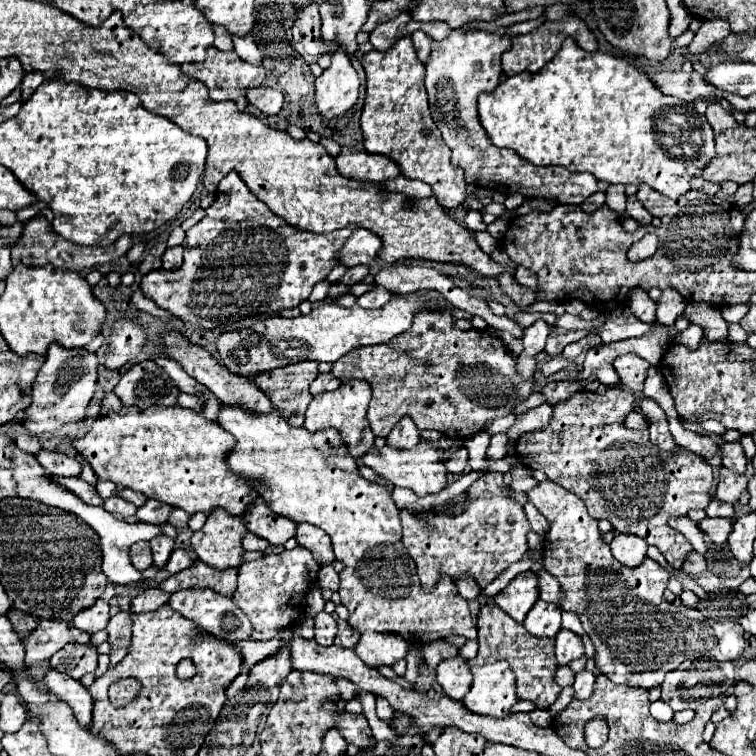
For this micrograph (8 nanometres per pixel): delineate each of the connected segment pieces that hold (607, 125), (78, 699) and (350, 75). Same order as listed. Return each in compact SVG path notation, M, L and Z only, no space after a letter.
M568 38L564 40L562 48L554 54L554 58L544 64L542 70L514 74L514 76L506 78L504 82L500 82L492 92L482 92L478 96L478 116L480 116L480 122L486 128L486 132L490 136L490 142L494 146L498 146L498 148L512 148L514 152L518 152L522 158L530 160L536 166L560 164L560 166L568 168L570 172L590 172L598 180L606 180L610 184L642 184L642 182L646 182L648 186L652 186L654 190L662 192L668 198L678 198L686 190L690 190L690 178L694 176L694 172L698 168L708 166L708 162L716 154L714 152L714 132L712 132L712 126L708 124L706 116L700 116L696 112L680 112L680 110L682 110L682 106L678 106L672 96L666 96L658 86L654 86L654 82L648 78L648 74L642 72L640 68L636 68L634 64L626 62L624 58L616 58L612 54L600 52L600 50L586 52L586 50L578 48L576 40L568 40Z
M48 670L42 678L42 684L46 688L46 692L58 696L62 702L66 702L72 712L74 718L86 726L92 720L92 696L88 694L88 690L74 678L60 674L58 670Z
M340 48L332 54L332 64L316 78L316 106L322 116L336 118L358 100L358 74L350 58Z

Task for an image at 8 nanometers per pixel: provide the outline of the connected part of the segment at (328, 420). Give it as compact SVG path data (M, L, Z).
M350 380L336 388L334 392L322 392L314 396L306 410L306 422L304 428L310 432L322 430L322 428L338 428L342 434L342 440L350 448L350 454L354 458L360 458L374 446L374 434L370 432L370 424L366 420L366 408L370 404L370 384L366 380Z

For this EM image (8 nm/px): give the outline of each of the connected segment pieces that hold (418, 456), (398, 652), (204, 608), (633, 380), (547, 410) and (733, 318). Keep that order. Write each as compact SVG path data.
M420 440L414 450L400 450L400 448L390 448L390 444L382 446L380 450L372 450L370 456L362 456L360 462L368 468L372 468L378 476L382 476L384 480L388 480L394 486L402 486L402 488L410 488L414 490L418 496L426 496L426 494L436 494L440 492L448 480L446 480L446 468L442 464L442 458L438 456L436 448L432 444L428 444L426 440Z
M362 632L358 644L352 648L358 652L358 658L362 658L364 664L370 664L370 668L380 666L394 666L396 660L404 658L410 644L394 634L378 634L378 632Z
M190 588L190 590L178 590L172 594L170 602L168 602L176 612L180 612L184 618L194 620L200 628L204 628L206 632L212 632L214 636L228 640L228 642L238 642L238 640L248 640L252 638L252 624L250 620L244 616L244 612L240 608L236 608L236 604L232 602L232 598L228 596L220 596L208 588L200 590L200 588Z
M626 354L626 356L618 356L614 360L614 368L620 376L620 384L630 388L630 392L640 392L644 378L646 378L646 368L650 364L646 360L642 360L636 354Z
M542 404L534 410L528 410L526 414L518 416L514 426L506 432L510 436L510 440L518 440L520 434L524 432L532 432L532 430L540 430L544 426L550 424L550 416L552 416L552 406L550 404Z
M748 303L722 306L721 313L727 322L739 323L748 311L749 306Z

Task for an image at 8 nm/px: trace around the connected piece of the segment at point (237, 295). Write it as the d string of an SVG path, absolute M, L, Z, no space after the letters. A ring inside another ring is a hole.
M230 172L220 180L216 200L210 208L206 208L206 216L186 232L184 264L174 272L160 268L144 274L140 280L140 290L146 298L154 300L160 308L168 310L182 322L190 322L206 330L228 324L242 328L248 324L248 320L254 320L258 316L270 316L278 310L300 306L300 302L310 296L314 284L326 280L330 270L338 266L336 254L356 230L358 228L340 228L338 232L330 234L302 232L270 212L270 208L266 208L266 204L262 204L262 200L258 200L246 188L238 172Z

